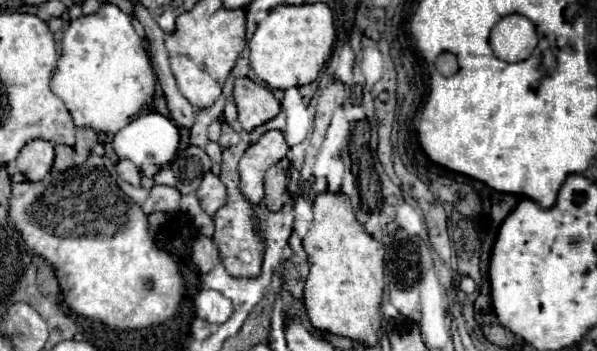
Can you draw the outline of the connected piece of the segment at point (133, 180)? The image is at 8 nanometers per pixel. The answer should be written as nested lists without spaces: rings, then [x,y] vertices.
[[[118,160],[116,172],[118,172],[118,176],[120,176],[122,180],[126,180],[128,184],[140,186],[140,174],[138,174],[138,168],[136,168],[130,160]]]

